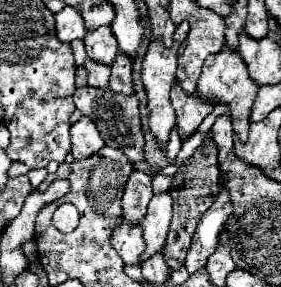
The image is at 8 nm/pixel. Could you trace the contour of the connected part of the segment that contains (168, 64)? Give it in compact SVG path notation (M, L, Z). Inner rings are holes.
M182 21L178 27L176 27L176 33L174 33L174 45L172 47L164 47L160 39L152 41L148 51L146 51L146 57L144 57L144 63L142 63L142 83L146 87L146 93L148 93L148 107L150 107L150 131L156 135L156 139L160 141L162 149L166 149L166 143L168 143L168 133L170 129L174 127L176 123L176 115L174 115L174 109L172 109L172 103L170 103L170 87L172 87L172 81L176 79L176 67L178 67L178 47L180 43L184 41L188 33L188 21Z

